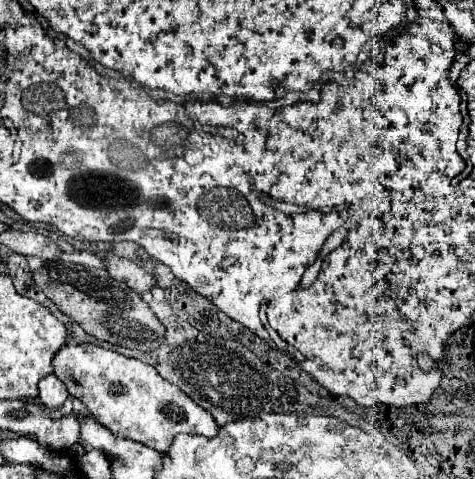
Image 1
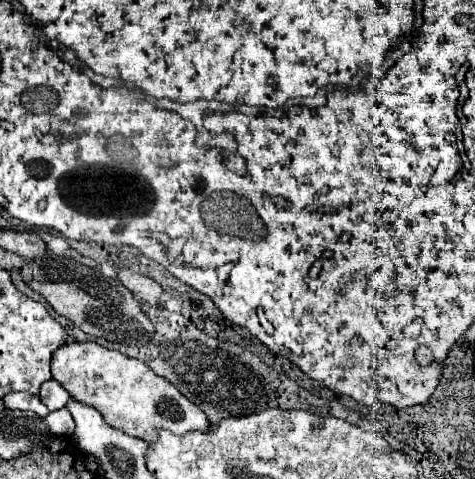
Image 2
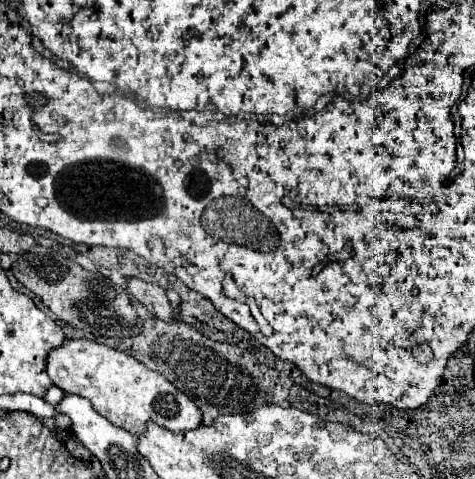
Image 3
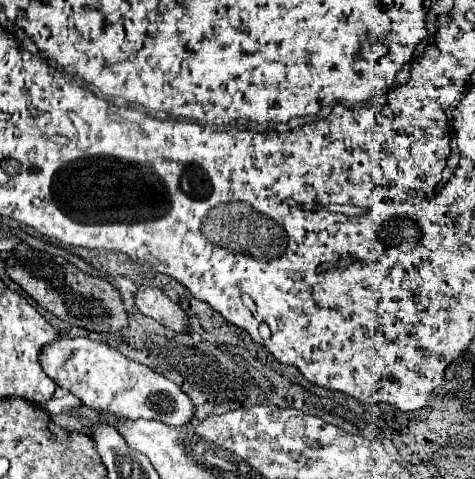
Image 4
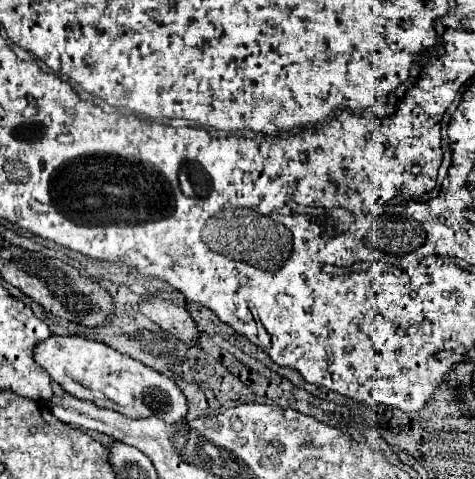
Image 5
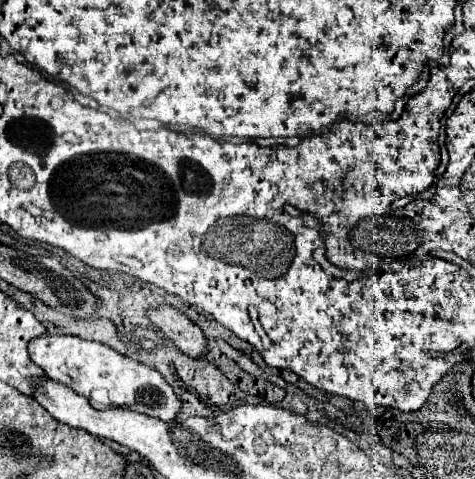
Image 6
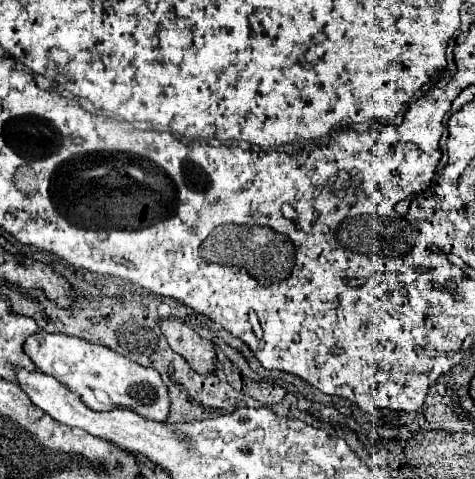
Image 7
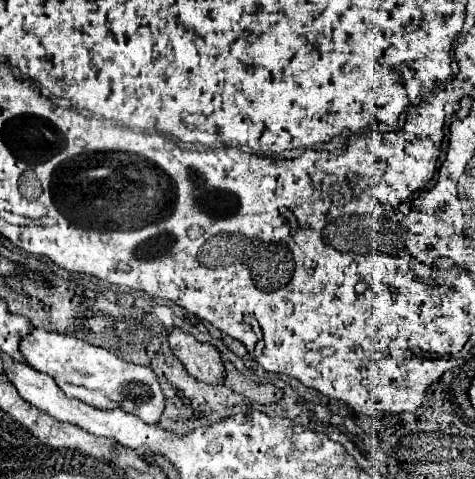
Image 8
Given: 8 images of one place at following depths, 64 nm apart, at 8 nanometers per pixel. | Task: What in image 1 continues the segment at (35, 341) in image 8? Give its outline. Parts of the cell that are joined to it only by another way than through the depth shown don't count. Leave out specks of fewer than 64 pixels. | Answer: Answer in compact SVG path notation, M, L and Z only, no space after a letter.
M66 344L52 360L54 374L66 384L70 396L78 398L90 414L116 436L144 442L164 452L176 434L202 434L212 438L218 430L212 416L194 404L178 386L164 380L150 364L106 350L98 344Z

